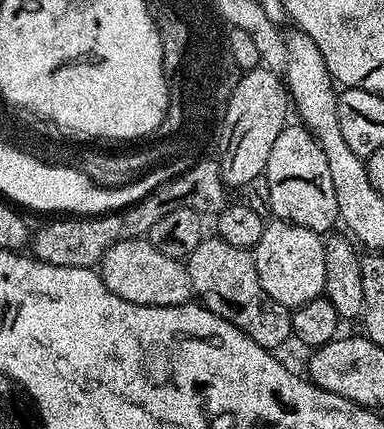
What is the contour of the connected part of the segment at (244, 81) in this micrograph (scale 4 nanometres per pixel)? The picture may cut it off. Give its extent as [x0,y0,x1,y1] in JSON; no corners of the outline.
[221,66,291,188]

